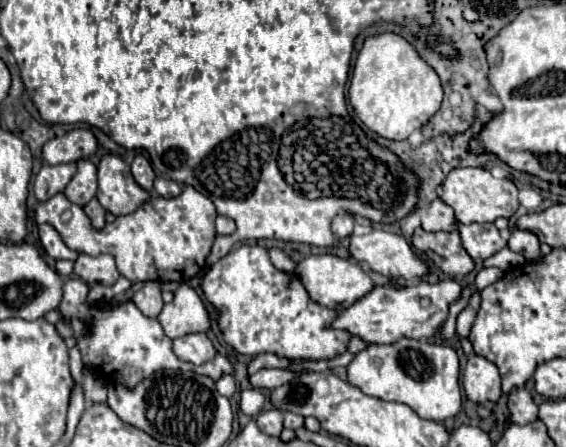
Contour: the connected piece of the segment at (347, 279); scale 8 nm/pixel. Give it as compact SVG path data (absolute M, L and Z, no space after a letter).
M308 255L298 263L296 275L302 279L306 291L316 303L330 309L338 309L338 311L348 309L352 303L356 303L366 293L370 293L374 287L370 275L360 265L348 259L342 259L338 255Z

